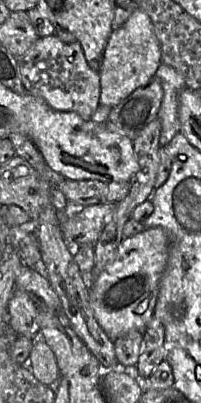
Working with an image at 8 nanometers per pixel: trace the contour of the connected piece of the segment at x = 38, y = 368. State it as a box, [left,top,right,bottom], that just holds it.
[26,338,60,387]

